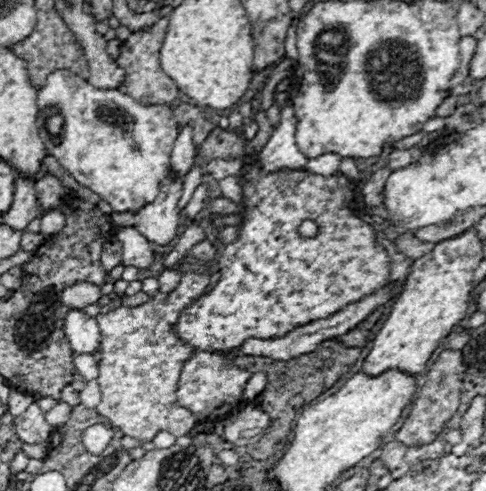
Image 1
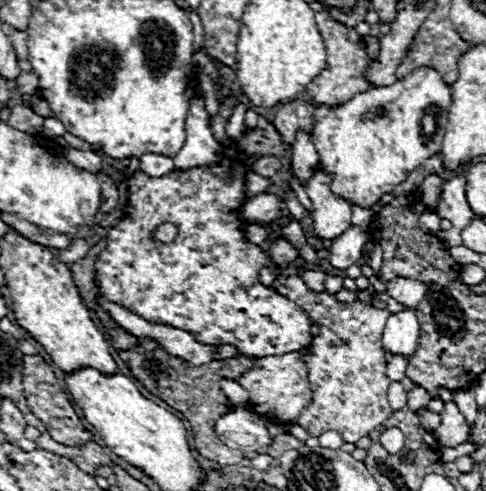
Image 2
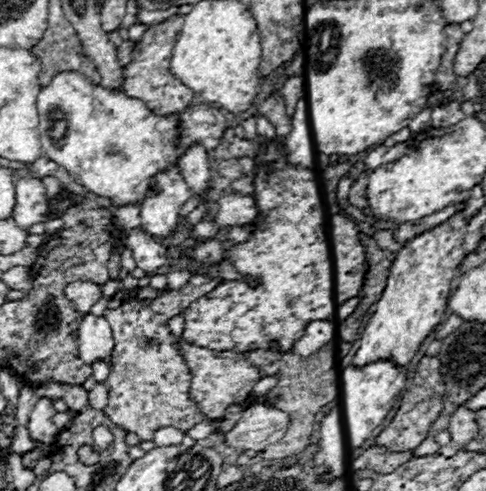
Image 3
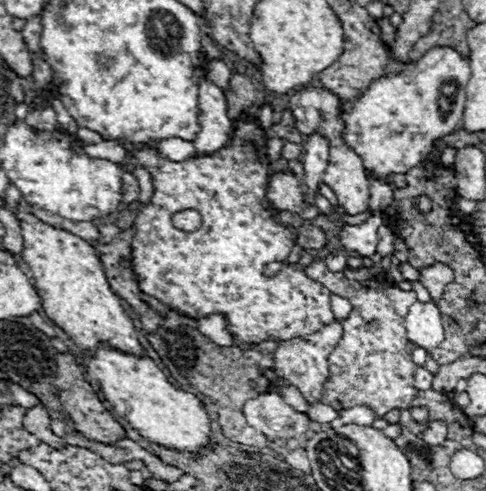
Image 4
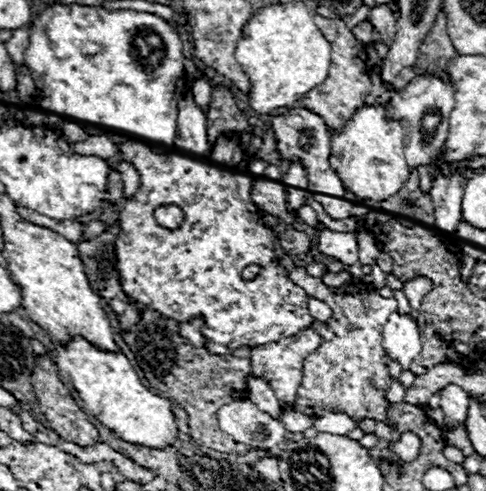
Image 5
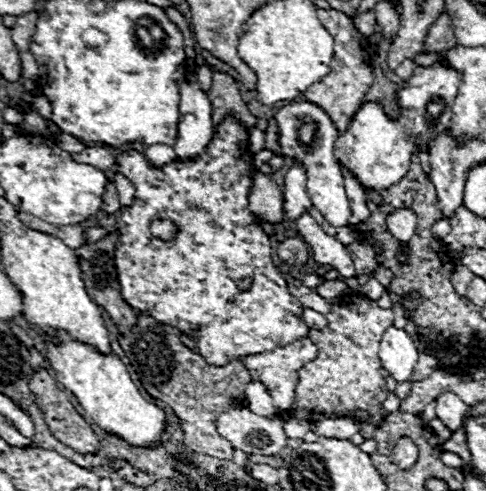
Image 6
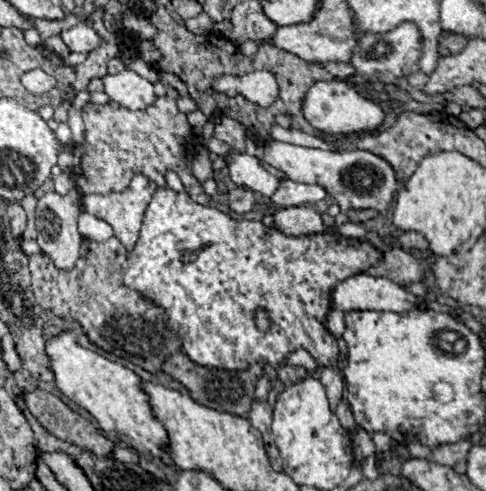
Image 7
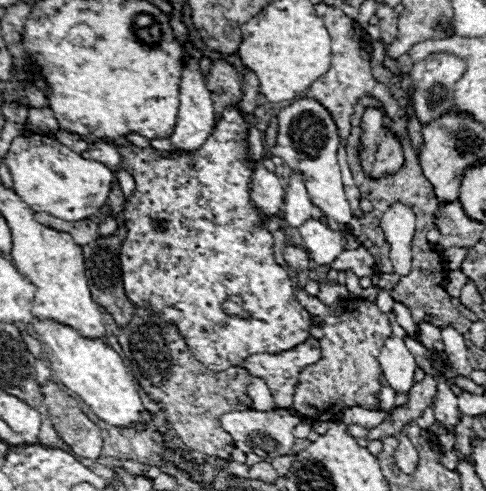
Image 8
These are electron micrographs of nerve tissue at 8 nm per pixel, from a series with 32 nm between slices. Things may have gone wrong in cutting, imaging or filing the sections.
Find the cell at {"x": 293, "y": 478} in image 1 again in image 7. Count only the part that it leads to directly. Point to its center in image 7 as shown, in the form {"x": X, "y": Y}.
{"x": 110, "y": 392}

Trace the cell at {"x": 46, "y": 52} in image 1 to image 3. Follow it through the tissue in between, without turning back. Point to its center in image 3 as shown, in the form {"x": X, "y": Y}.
{"x": 59, "y": 51}

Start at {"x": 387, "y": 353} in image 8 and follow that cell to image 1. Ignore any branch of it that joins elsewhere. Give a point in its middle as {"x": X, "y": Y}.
{"x": 81, "y": 330}

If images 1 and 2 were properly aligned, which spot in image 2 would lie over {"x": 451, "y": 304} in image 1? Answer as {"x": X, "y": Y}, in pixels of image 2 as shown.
{"x": 30, "y": 310}

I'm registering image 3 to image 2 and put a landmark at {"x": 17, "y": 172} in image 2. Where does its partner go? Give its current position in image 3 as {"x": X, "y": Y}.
{"x": 456, "y": 162}

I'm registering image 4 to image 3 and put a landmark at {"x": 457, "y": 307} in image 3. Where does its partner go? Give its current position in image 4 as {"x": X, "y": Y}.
{"x": 30, "y": 304}

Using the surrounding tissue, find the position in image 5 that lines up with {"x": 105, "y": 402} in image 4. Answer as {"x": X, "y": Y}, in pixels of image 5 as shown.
{"x": 79, "y": 402}

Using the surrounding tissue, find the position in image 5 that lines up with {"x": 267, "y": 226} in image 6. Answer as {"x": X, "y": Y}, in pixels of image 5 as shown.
{"x": 270, "y": 216}

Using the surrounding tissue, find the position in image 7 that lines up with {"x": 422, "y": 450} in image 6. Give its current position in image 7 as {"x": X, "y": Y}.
{"x": 40, "y": 65}

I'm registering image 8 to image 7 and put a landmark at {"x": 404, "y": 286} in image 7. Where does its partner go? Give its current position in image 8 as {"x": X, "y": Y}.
{"x": 207, "y": 83}

